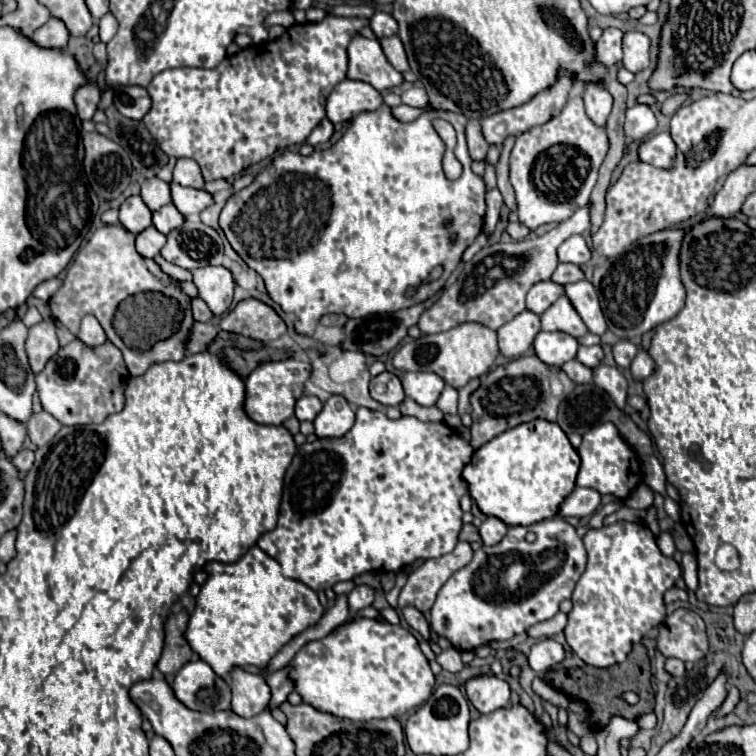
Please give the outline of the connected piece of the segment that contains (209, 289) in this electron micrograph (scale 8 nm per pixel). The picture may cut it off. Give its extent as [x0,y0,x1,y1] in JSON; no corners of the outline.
[192,266,236,316]

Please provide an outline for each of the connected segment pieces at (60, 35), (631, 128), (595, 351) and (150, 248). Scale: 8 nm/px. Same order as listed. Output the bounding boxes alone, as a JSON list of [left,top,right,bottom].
[[32,18,68,48],[624,104,658,148],[576,346,604,366],[136,226,166,258]]

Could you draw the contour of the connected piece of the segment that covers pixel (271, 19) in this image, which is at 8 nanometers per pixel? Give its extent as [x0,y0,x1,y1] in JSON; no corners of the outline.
[264,10,296,28]

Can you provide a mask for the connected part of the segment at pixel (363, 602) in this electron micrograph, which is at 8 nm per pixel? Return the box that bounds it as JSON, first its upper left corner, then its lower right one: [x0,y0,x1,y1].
[348,586,374,614]

